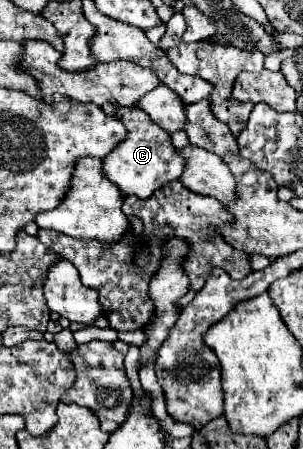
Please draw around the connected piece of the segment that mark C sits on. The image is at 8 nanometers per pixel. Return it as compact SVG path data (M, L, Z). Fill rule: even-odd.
M116 106L116 118L122 120L124 126L128 128L128 138L120 142L102 162L104 162L104 176L110 178L110 182L114 182L122 190L122 194L150 198L164 184L174 182L182 176L186 160L174 148L170 134L166 134L160 126L156 126L144 110Z

